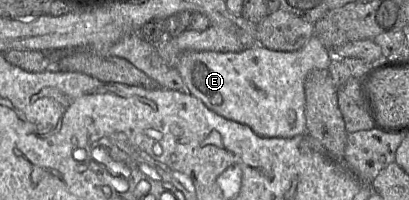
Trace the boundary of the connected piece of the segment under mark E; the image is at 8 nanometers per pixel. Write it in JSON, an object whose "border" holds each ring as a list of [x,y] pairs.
{"border":[[[314,35],[306,45],[293,52],[274,51],[264,46],[253,46],[241,52],[184,51],[176,59],[176,69],[187,92],[208,109],[232,122],[249,128],[266,138],[292,138],[306,134],[305,81],[317,69],[328,69],[330,51]]]}

